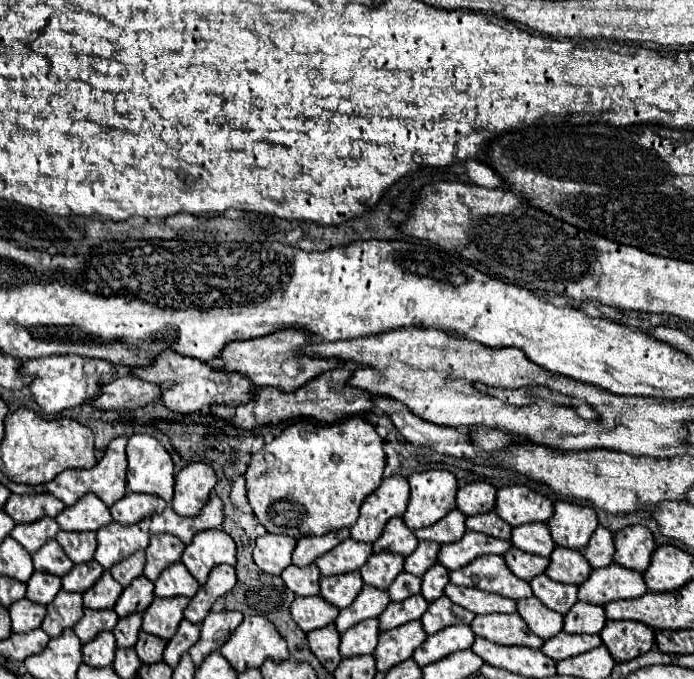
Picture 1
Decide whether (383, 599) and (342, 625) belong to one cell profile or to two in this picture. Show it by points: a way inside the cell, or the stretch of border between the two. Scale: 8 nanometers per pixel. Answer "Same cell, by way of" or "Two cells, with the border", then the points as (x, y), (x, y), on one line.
Same cell, by way of (377, 603)

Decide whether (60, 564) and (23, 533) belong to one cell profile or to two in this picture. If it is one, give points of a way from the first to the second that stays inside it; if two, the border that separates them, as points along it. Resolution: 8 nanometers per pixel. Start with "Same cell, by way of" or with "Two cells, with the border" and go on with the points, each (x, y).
Two cells, with the border (31, 553), (36, 552), (39, 548), (41, 548), (41, 546), (43, 546), (43, 544), (48, 543), (50, 539), (56, 539)

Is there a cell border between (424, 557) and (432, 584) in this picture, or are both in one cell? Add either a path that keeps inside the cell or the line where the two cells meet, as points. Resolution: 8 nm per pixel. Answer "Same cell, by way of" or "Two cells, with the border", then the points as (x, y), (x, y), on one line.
Two cells, with the border (422, 577), (425, 575), (425, 572), (427, 572), (427, 570), (431, 568), (431, 566), (434, 566), (438, 563)

